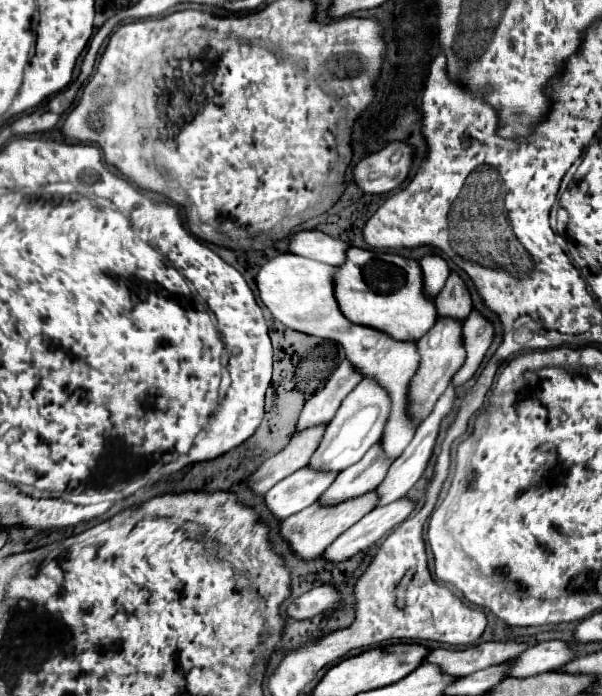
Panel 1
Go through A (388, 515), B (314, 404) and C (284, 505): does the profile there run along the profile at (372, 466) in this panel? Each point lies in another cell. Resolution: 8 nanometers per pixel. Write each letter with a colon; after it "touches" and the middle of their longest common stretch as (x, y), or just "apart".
A: apart
B: apart
C: touches (326, 488)

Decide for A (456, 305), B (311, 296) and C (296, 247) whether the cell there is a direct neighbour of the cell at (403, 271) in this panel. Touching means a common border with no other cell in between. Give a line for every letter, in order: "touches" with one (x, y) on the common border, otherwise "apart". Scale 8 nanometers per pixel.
A: touches (435, 309)
B: touches (360, 324)
C: touches (344, 258)

